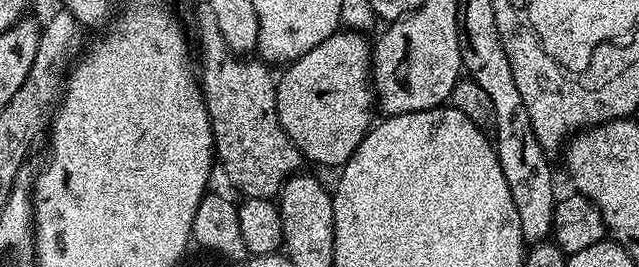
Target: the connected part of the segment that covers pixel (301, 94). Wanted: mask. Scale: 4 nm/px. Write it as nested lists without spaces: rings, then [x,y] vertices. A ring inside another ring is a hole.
[[[338,30],[337,34],[327,37],[311,53],[294,59],[284,68],[277,79],[277,112],[281,127],[291,137],[302,156],[321,167],[340,168],[355,153],[363,137],[374,126],[375,92],[371,78],[371,43],[357,31]]]

